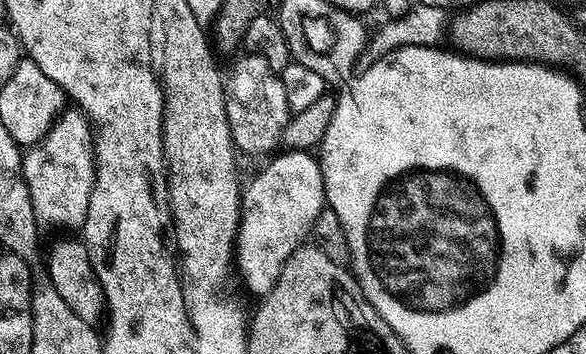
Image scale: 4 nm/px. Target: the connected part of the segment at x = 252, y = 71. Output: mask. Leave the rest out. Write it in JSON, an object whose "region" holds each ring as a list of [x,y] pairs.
{"region":[[[244,53],[233,65],[232,72],[227,72],[224,104],[237,152],[264,155],[272,146],[277,146],[280,134],[290,118],[290,112],[278,72],[270,69],[270,65],[261,55]]]}

